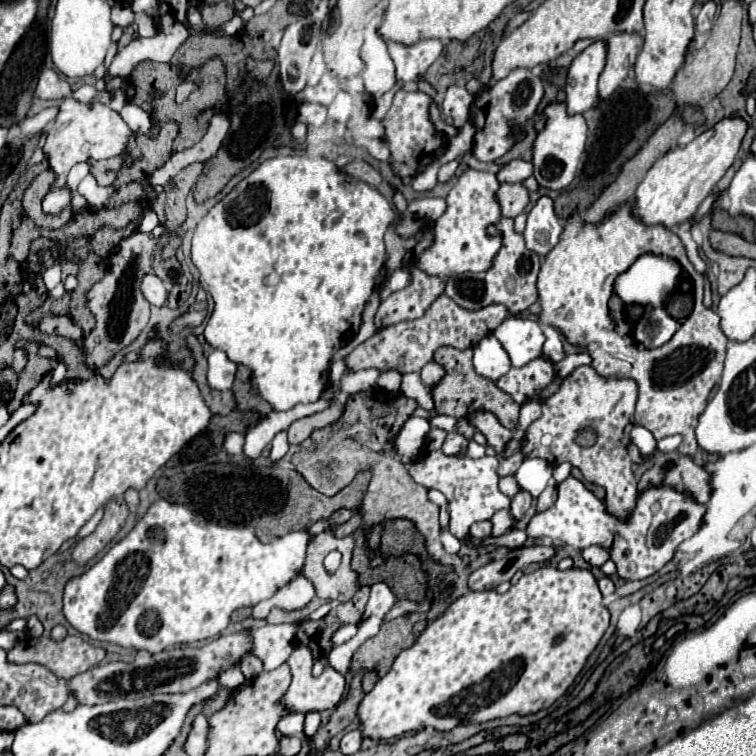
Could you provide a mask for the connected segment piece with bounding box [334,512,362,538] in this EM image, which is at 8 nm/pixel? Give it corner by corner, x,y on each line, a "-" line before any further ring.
357,512
348,522
337,527
334,535
338,538
345,537
362,526
362,512

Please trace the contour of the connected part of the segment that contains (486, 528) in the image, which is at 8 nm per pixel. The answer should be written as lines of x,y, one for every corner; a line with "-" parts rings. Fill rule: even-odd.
490,520
472,524
472,528
470,528
470,536
474,536
474,538
486,538
490,534
492,534
492,522

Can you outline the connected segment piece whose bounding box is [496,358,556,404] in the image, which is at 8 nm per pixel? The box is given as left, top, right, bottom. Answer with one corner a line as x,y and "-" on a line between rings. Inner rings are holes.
538,358
522,368
511,367
506,376
497,381
497,386
510,394
518,404
538,398
538,394
554,380
554,364
550,358

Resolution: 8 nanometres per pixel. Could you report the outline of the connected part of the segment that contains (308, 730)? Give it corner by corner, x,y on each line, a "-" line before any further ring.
310,710
310,712
306,712
304,716
306,716
306,718
304,718
304,734
306,734
306,736
316,734
316,730
318,730
318,726
320,726
320,712
318,712
318,710

